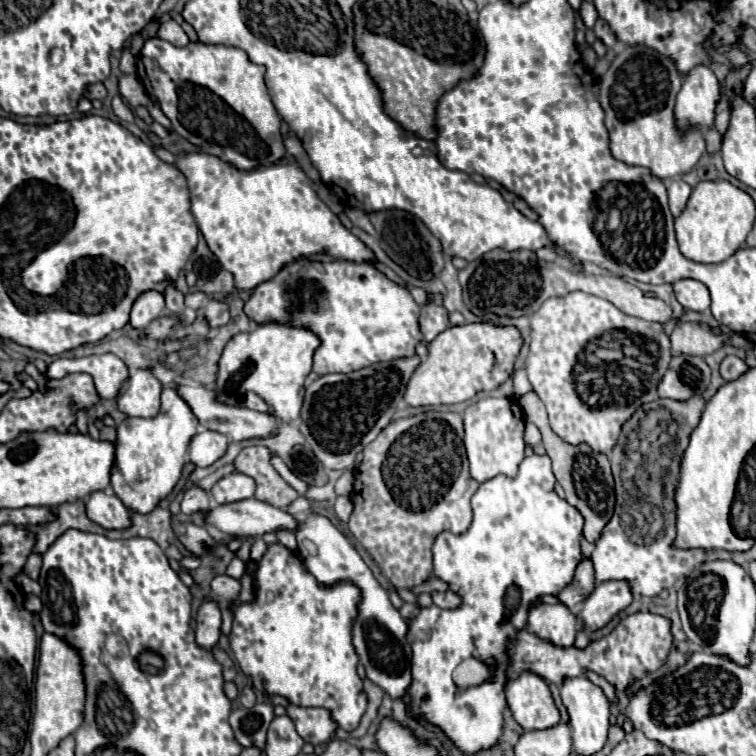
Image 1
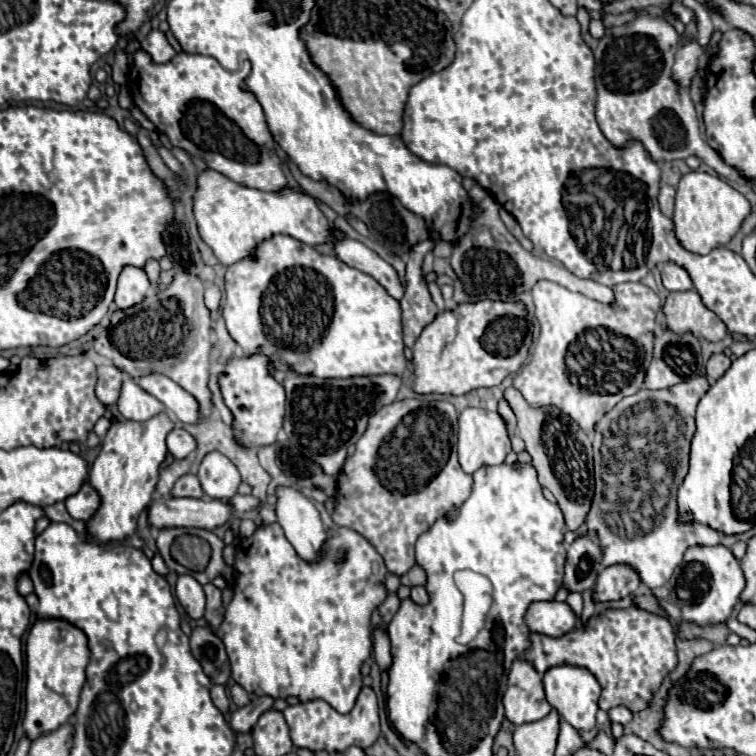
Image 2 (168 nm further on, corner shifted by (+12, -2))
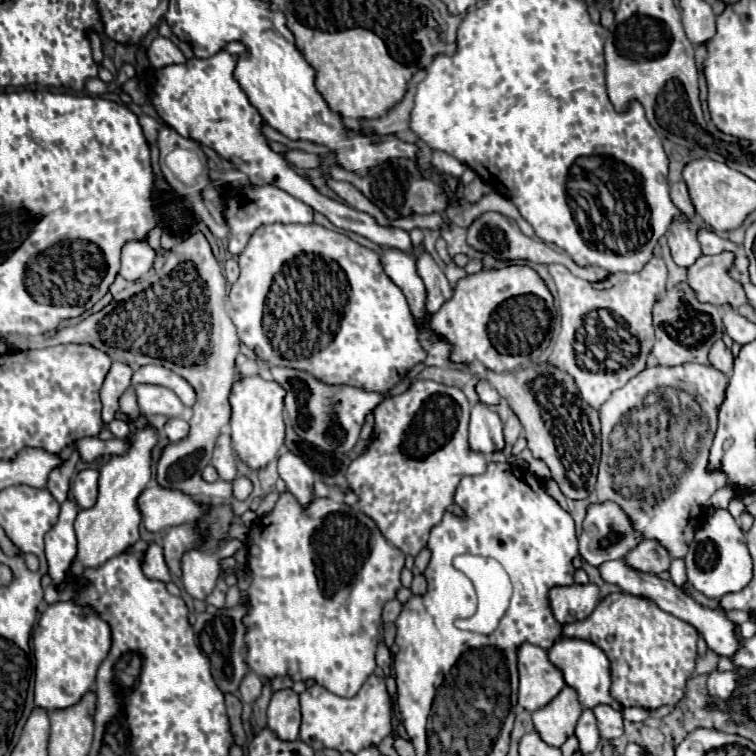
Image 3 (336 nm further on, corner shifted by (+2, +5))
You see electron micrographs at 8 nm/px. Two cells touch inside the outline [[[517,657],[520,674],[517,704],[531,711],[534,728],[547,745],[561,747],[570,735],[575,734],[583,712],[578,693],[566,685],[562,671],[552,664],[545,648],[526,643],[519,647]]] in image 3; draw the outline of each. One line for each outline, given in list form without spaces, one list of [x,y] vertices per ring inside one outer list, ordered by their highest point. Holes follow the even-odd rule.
[[[526,643],[519,647],[517,657],[520,674],[517,704],[533,712],[544,707],[544,705],[548,705],[566,686],[566,682],[564,681],[562,671],[556,668],[548,658],[545,648]]]
[[[566,685],[548,705],[531,712],[531,715],[540,738],[547,745],[557,748],[561,747],[570,735],[575,734],[582,712],[578,693]]]

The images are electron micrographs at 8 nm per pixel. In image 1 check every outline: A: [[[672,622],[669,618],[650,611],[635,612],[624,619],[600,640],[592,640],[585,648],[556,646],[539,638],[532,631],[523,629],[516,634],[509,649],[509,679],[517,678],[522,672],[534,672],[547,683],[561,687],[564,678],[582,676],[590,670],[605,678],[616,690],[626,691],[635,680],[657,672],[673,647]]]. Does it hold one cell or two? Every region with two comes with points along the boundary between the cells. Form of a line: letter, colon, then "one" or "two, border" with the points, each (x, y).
A: one

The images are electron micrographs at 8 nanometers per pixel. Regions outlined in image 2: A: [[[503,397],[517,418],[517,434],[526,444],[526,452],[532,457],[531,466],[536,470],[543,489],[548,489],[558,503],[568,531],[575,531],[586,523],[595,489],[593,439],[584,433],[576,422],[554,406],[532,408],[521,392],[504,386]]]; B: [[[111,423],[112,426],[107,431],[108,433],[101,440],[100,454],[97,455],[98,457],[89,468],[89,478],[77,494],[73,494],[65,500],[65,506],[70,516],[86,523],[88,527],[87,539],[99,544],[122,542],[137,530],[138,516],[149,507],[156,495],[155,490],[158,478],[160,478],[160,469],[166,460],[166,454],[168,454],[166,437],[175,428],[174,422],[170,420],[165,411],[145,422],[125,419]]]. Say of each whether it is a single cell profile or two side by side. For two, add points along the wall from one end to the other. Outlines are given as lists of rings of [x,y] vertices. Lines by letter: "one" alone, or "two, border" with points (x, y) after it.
A: one
B: two, border (88, 480), (88, 483), (99, 496), (100, 502), (97, 510), (84, 522)

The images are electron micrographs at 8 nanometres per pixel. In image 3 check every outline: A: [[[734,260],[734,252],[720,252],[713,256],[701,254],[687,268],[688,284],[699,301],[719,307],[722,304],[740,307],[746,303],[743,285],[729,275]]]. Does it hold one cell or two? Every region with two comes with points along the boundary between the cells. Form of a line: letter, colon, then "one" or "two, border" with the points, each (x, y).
A: one

